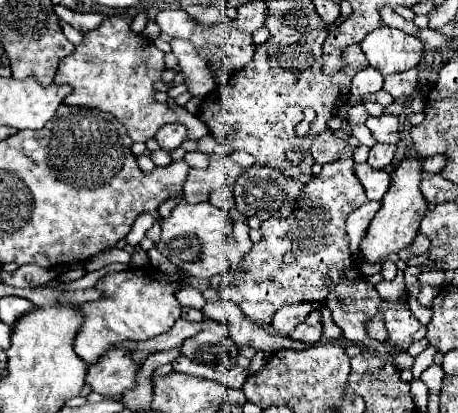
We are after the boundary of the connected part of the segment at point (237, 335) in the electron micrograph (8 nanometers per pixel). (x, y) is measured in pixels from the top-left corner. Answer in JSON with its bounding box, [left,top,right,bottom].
[202,301,302,353]

